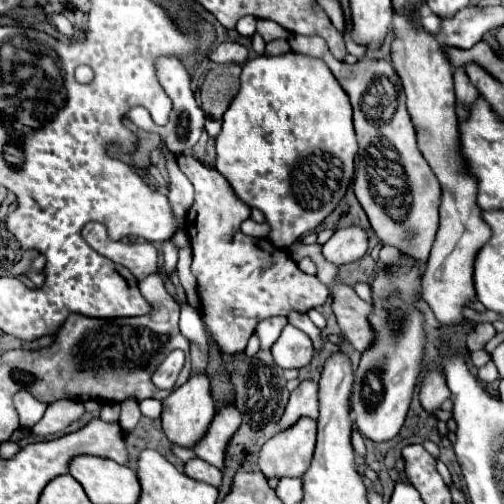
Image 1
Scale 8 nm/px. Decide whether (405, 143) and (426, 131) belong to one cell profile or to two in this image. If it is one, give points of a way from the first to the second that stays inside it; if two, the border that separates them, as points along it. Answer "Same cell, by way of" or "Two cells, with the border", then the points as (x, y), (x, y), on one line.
Two cells, with the border (390, 61), (394, 71), (401, 79), (401, 84), (406, 94), (406, 107), (416, 130), (416, 141), (419, 150), (441, 185), (440, 215)

